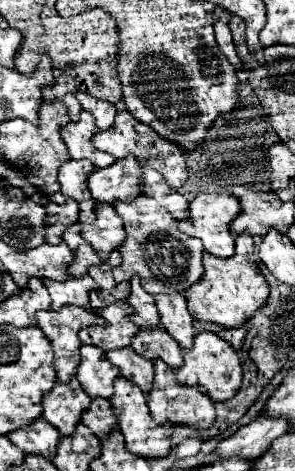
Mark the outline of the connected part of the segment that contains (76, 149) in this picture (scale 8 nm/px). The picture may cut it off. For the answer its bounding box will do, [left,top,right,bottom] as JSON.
[60,111,116,167]

